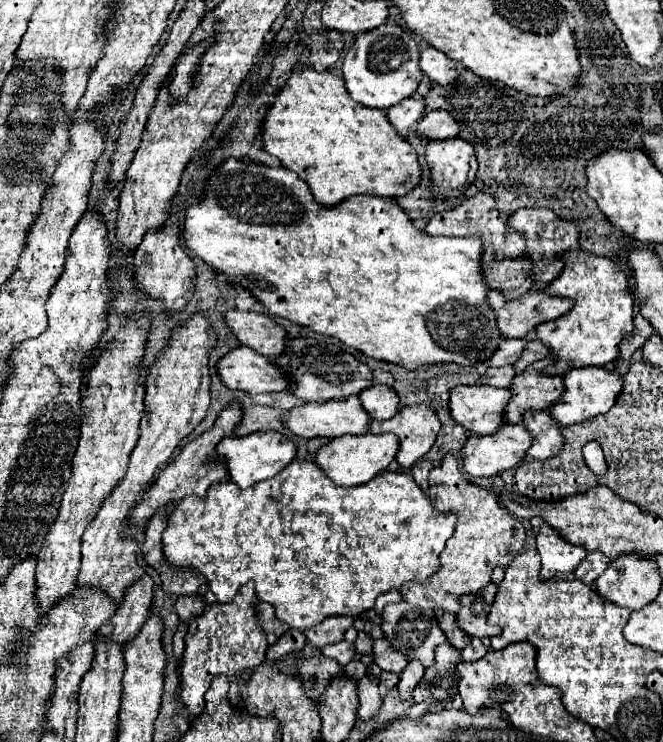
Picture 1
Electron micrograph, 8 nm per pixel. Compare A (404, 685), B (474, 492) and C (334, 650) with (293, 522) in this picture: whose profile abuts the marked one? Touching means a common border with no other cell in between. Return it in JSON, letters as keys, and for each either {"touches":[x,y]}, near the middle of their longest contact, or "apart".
{"A":"apart","B":{"touches":[446,541]},"C":"apart"}

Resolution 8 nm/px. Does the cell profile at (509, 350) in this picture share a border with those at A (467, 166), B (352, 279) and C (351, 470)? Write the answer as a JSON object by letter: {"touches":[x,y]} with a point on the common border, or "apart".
{"A":"apart","B":{"touches":[496,351]},"C":"apart"}

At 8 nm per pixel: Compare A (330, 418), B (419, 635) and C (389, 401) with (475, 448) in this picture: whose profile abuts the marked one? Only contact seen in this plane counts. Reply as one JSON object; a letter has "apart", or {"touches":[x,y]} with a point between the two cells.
{"A":"apart","B":"apart","C":"apart"}

